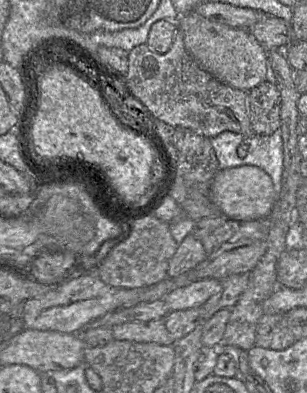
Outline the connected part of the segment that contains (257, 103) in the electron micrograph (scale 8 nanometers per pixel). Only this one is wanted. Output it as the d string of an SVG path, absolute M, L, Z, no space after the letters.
M262 81L247 91L247 112L255 135L271 135L281 127L281 94L275 83Z

